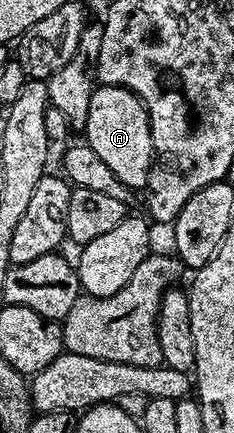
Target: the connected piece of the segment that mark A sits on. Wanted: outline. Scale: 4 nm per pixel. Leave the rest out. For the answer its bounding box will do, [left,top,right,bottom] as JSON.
[82,84,154,190]

